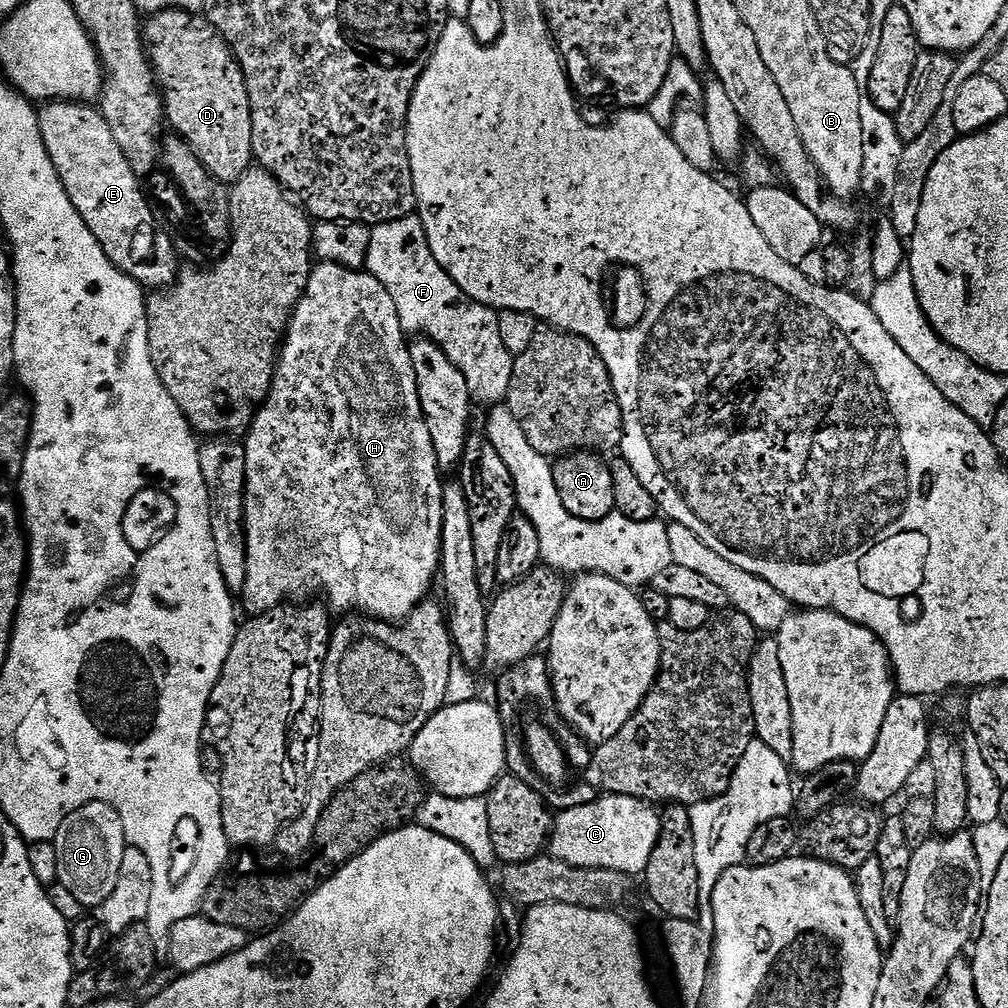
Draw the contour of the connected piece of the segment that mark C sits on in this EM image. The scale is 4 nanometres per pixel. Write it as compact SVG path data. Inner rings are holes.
M601 795L582 806L565 808L555 817L550 833L550 852L575 868L601 868L625 872L630 878L646 870L660 833L657 809L632 796Z

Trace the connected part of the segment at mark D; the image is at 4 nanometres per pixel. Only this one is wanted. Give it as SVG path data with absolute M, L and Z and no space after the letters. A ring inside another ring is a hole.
M167 8L165 12L153 12L143 21L142 35L152 71L164 98L164 114L171 131L188 141L194 154L206 166L208 173L225 186L236 183L242 174L253 167L252 115L244 75L236 55L220 37L218 30L203 15L183 12L181 8Z

